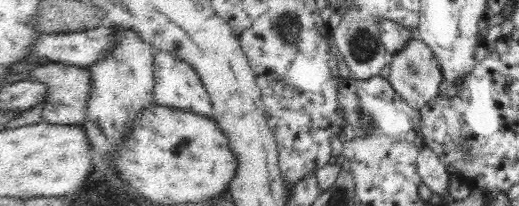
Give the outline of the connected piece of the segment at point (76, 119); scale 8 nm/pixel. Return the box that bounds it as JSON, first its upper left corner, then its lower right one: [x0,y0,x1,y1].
[17,62,91,126]

